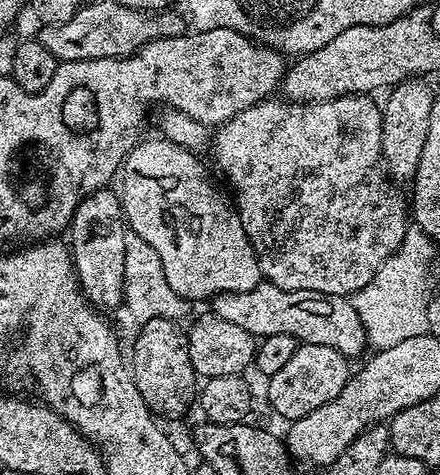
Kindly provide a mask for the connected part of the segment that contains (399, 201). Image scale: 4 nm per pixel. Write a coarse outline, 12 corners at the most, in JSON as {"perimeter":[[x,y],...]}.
{"perimeter":[[369,94],[212,135],[265,282],[352,297],[400,249]]}

